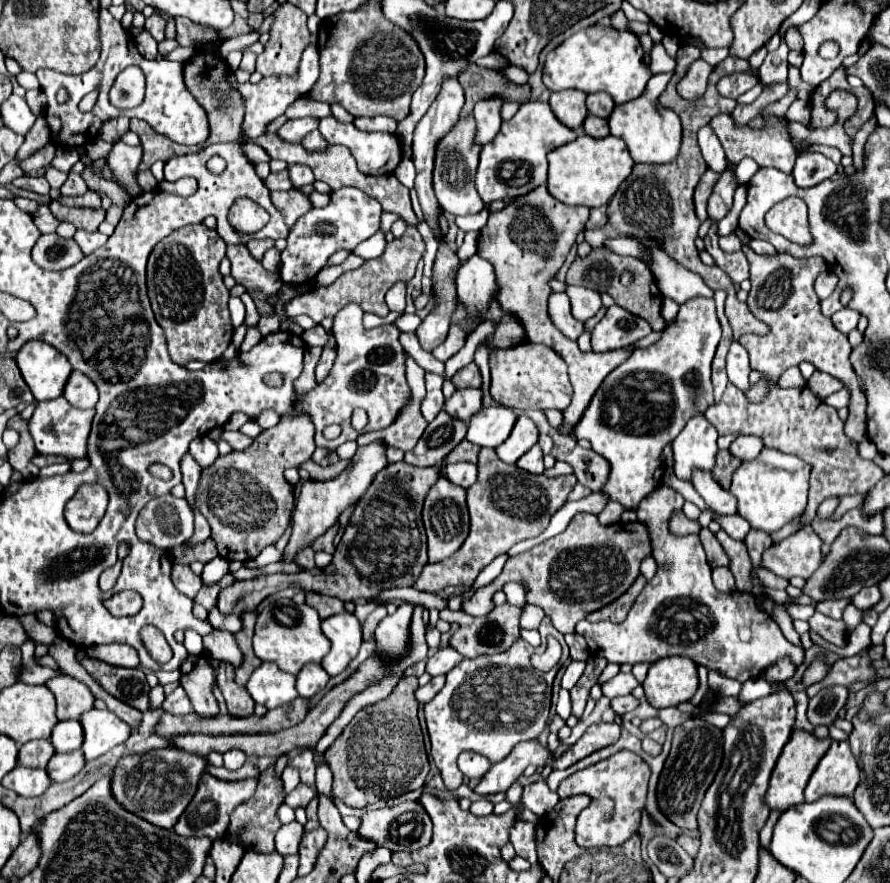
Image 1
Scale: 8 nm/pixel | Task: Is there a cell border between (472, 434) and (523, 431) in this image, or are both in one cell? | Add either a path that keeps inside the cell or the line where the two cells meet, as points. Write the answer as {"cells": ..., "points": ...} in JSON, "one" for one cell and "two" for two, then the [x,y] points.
{"cells":"two","points":[[495,449],[501,443],[504,443],[505,439],[511,434],[517,422],[519,412]]}

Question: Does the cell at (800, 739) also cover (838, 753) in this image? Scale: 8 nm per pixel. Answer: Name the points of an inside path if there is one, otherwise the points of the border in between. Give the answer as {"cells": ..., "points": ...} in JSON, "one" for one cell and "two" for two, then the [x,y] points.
{"cells":"two","points":[[806,802],[804,796],[805,787],[813,771],[817,768],[819,761],[829,750],[832,741]]}

